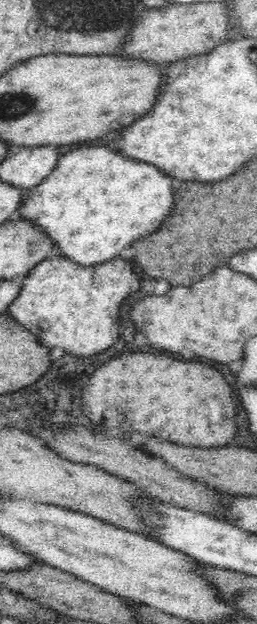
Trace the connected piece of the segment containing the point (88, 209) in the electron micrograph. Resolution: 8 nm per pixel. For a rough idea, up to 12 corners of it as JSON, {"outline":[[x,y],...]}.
{"outline":[[106,145],[62,155],[16,217],[85,267],[155,232],[171,178]]}

